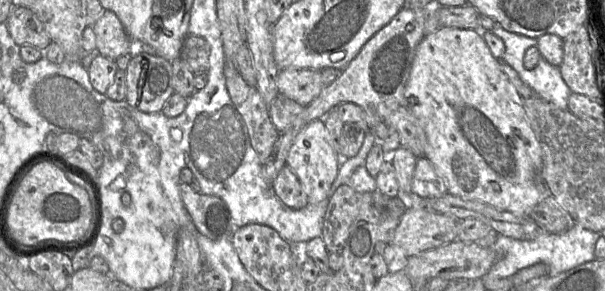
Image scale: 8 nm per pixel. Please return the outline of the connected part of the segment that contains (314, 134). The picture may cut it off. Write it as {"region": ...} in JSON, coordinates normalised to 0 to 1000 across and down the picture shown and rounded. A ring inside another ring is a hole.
{"region":[[[534,405],[521,409],[498,443],[481,495],[473,543],[473,570],[481,577],[494,615],[512,701],[524,701],[532,687],[544,684],[547,639],[564,557],[567,546],[550,502]]]}

